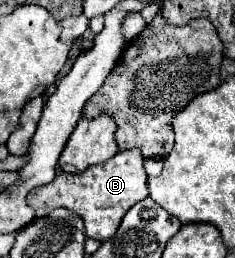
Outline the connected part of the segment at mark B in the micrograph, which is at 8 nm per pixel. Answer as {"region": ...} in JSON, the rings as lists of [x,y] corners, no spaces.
{"region":[[[133,148],[133,150],[117,152],[111,160],[87,168],[87,172],[79,176],[57,172],[57,178],[51,184],[33,188],[33,192],[29,192],[27,198],[29,198],[29,206],[37,212],[39,218],[55,208],[71,210],[73,214],[83,218],[85,234],[89,238],[103,242],[115,236],[125,212],[147,196],[149,190],[147,190],[147,174],[143,168],[143,156],[141,150]]]}

